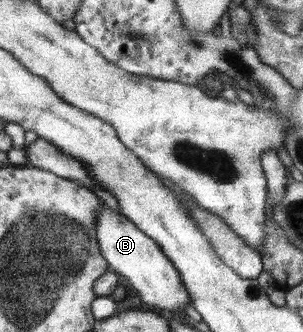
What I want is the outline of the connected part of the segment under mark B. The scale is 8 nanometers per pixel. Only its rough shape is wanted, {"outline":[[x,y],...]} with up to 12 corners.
{"outline":[[103,206],[96,238],[110,270],[143,303],[191,305],[160,245]]}

